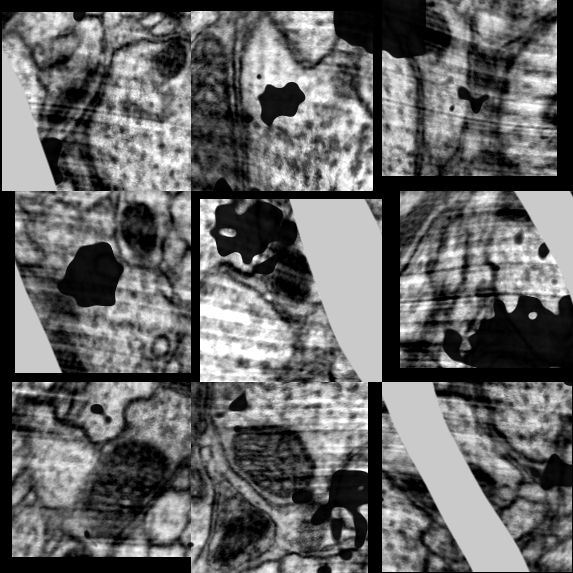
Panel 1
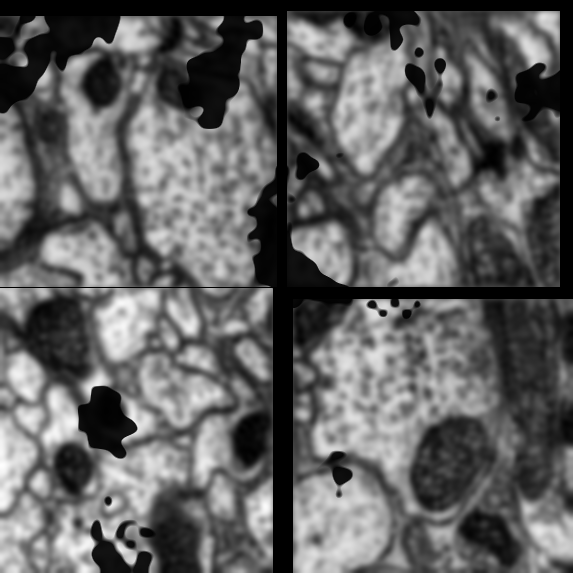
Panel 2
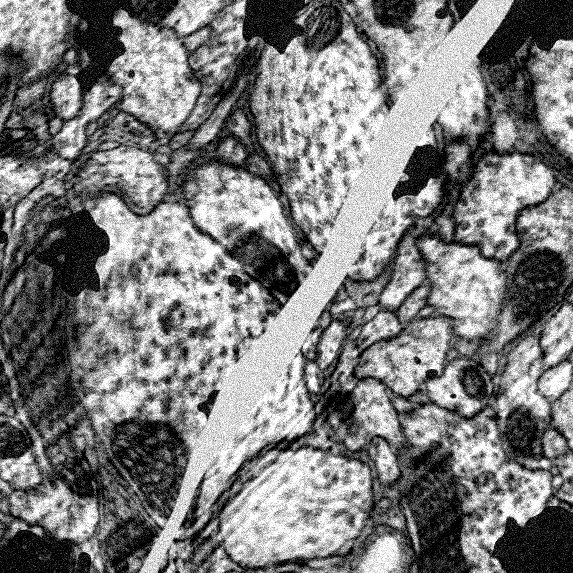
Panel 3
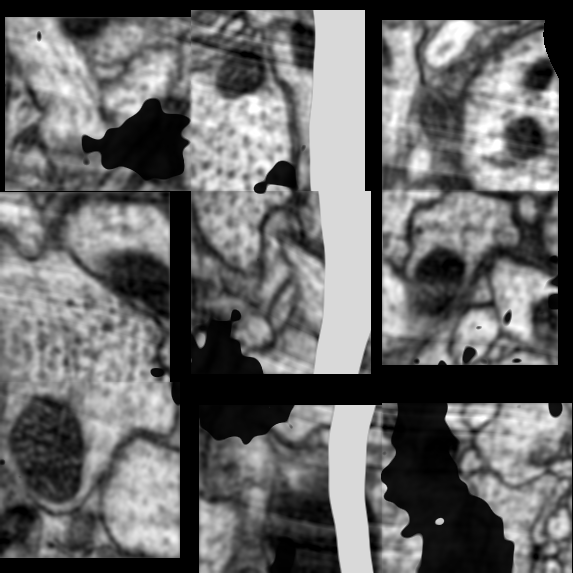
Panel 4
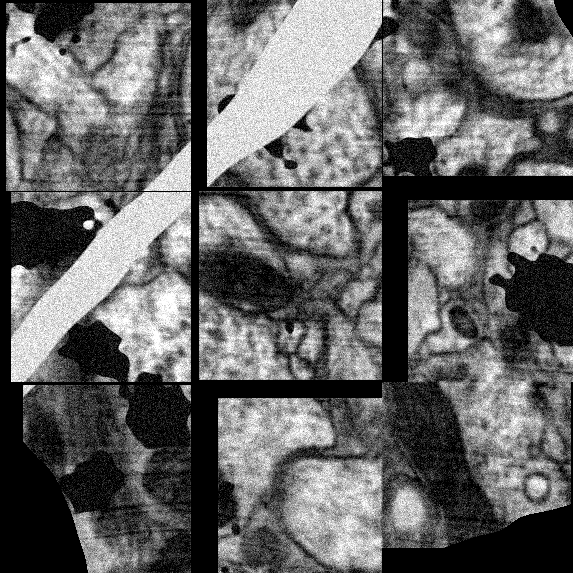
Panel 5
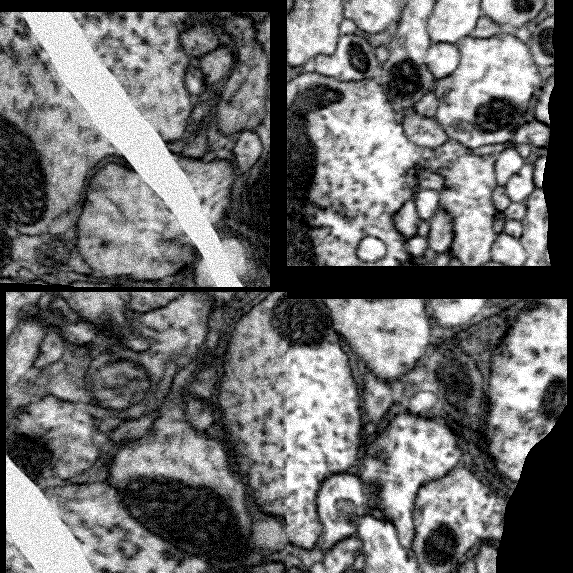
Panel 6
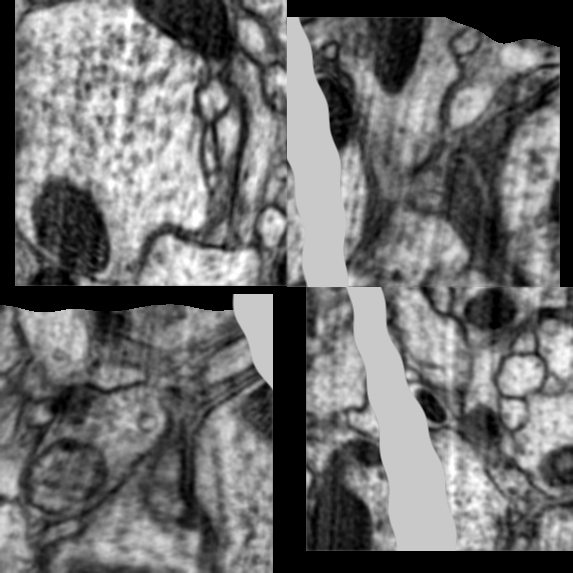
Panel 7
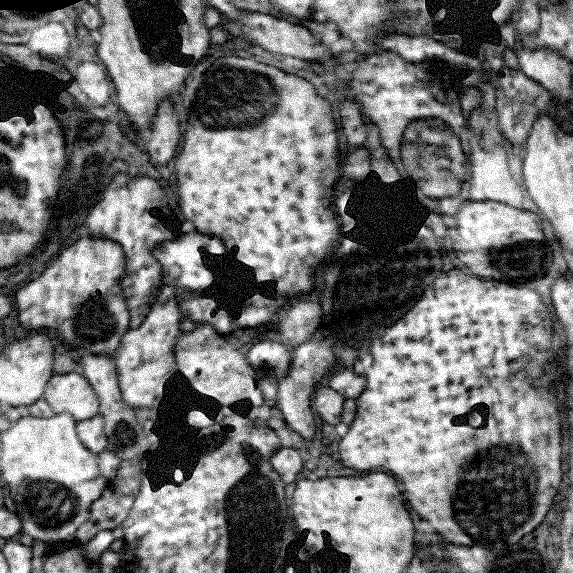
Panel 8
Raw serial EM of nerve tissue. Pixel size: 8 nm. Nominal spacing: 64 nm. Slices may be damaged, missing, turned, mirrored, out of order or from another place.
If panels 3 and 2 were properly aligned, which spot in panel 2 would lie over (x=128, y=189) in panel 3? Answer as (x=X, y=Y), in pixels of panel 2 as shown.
(x=409, y=230)

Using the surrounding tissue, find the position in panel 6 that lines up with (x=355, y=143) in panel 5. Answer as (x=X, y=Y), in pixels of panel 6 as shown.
(x=331, y=437)

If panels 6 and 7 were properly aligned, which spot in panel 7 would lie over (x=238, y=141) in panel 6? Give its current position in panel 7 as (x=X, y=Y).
(x=261, y=221)

